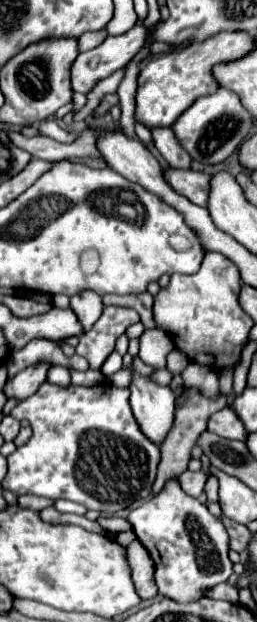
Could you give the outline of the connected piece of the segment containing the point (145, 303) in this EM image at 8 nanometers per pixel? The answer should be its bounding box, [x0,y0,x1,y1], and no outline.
[102,293,156,329]

